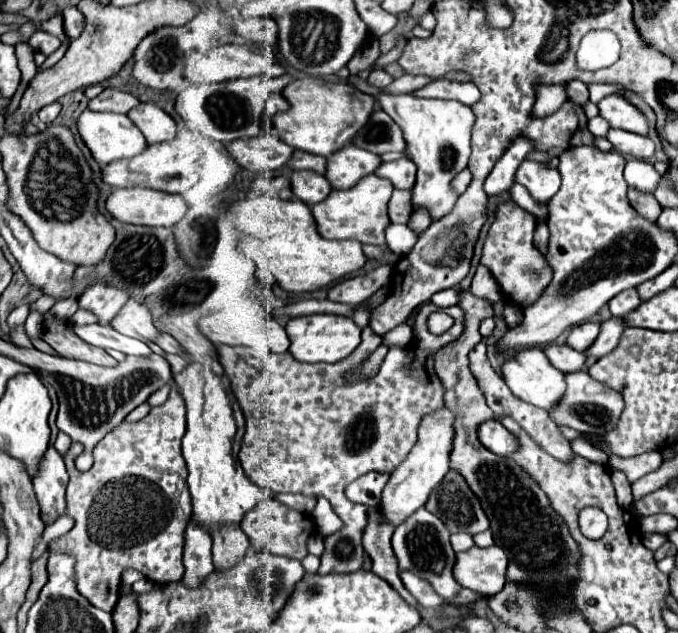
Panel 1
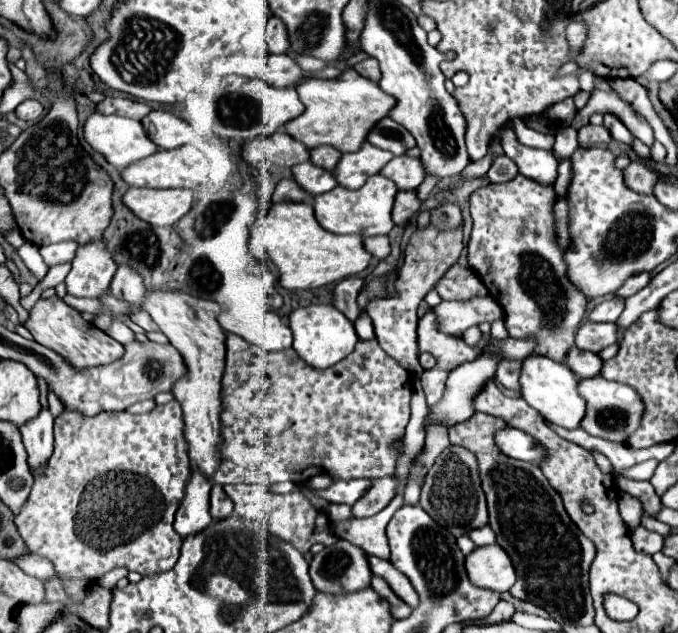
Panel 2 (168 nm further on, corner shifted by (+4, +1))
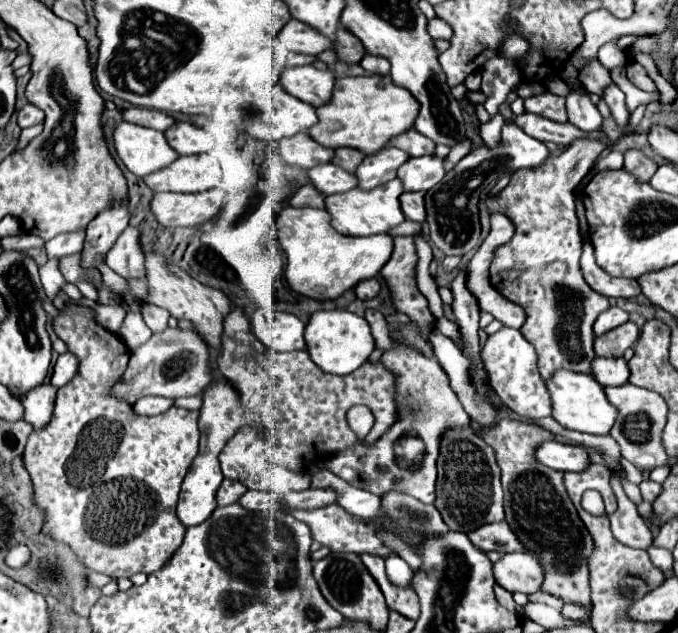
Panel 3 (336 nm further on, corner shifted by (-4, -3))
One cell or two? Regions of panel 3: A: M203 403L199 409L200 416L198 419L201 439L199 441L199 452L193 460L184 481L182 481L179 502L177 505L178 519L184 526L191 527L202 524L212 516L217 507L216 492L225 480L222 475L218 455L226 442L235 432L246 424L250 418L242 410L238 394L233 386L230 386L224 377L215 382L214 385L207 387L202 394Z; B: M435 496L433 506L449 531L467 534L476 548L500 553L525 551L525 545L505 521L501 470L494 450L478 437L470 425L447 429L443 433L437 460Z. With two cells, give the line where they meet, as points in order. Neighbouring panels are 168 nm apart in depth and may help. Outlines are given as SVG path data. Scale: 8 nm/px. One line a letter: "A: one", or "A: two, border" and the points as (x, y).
A: one
B: two, border (504, 521), (485, 523), (467, 534)

